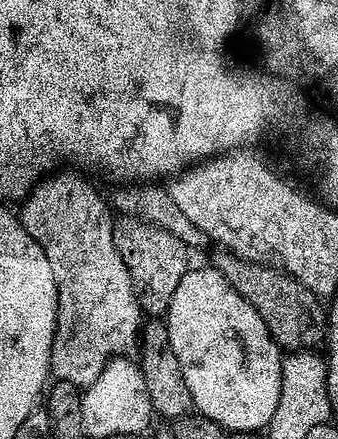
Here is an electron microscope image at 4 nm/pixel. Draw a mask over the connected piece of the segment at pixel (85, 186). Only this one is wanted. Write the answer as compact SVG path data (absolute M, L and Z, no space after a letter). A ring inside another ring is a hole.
M51 174L35 183L34 190L21 200L20 218L23 229L38 242L40 249L44 249L44 257L48 257L48 265L52 265L52 277L56 281L58 320L52 341L51 376L72 381L72 385L85 389L92 381L96 381L96 377L100 377L107 361L135 350L144 323L144 313L138 307L136 293L132 289L128 265L120 261L120 253L116 253L116 241L112 241L115 216L111 204L88 180L78 175L58 174Z

